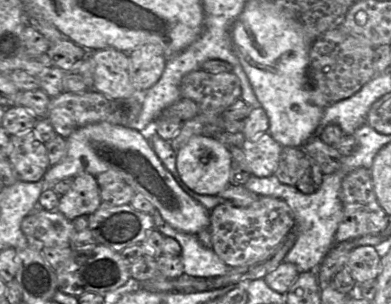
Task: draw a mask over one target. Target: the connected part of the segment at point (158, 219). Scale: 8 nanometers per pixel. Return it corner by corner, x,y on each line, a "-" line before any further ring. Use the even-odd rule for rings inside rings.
154,210
151,215
154,219
155,229
163,236
175,239
181,246
184,274
194,277
216,278
226,275
232,268
236,268
226,265
212,248
205,247
199,241
196,234
174,229
157,210

